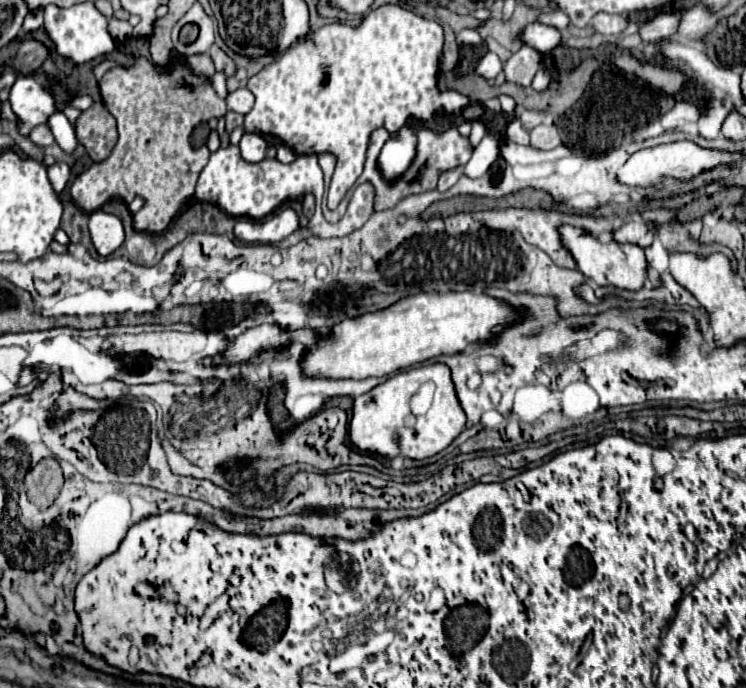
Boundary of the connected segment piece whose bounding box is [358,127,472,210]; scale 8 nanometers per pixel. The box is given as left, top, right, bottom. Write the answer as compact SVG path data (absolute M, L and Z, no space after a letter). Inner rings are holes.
M384 127L376 129L371 134L366 152L364 172L362 172L362 176L358 178L358 184L362 184L362 182L372 182L372 184L374 184L374 188L376 188L374 210L386 210L386 208L396 206L396 202L400 202L402 198L406 198L406 196L410 196L410 194L434 190L434 188L436 188L436 180L438 180L438 176L440 176L444 170L450 170L450 168L454 168L454 166L464 166L464 164L470 160L470 154L472 154L472 148L470 148L468 138L460 136L460 132L458 132L456 128L450 128L450 130L444 132L444 134L434 134L434 132L428 130L428 128L420 128L420 132L418 132L418 152L416 152L416 158L414 158L412 166L410 166L410 168L404 172L404 176L400 176L398 180L386 182L386 180L380 176L380 172L376 170L376 159L388 136L389 134Z

